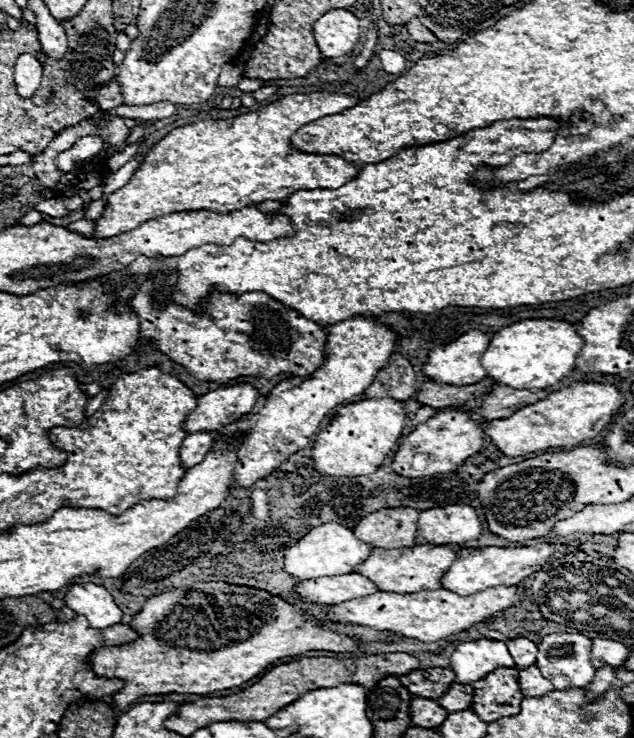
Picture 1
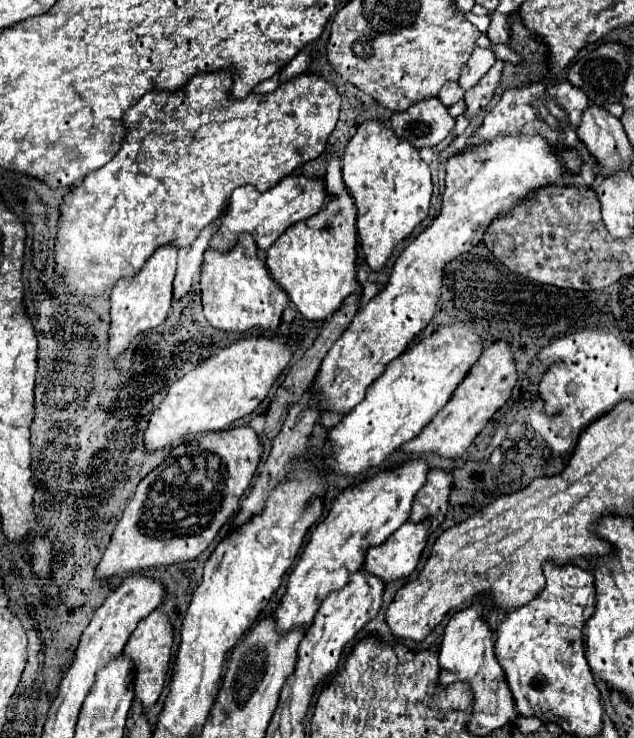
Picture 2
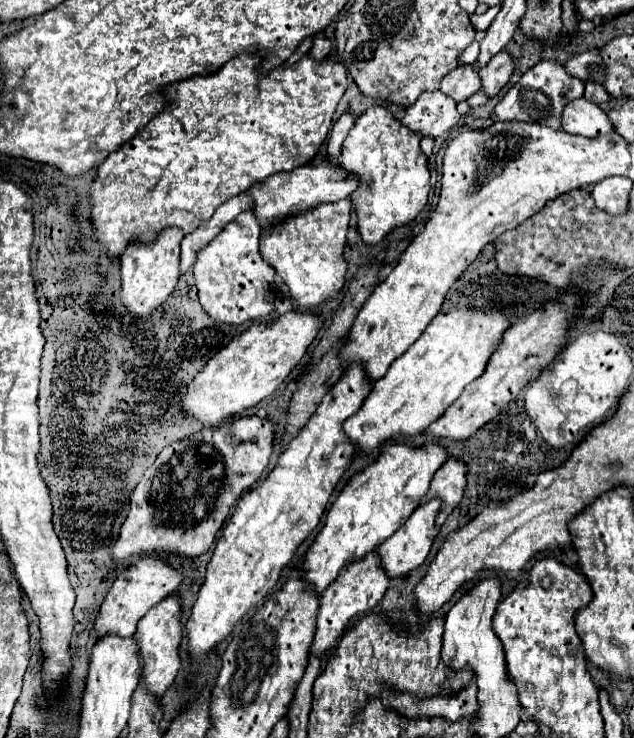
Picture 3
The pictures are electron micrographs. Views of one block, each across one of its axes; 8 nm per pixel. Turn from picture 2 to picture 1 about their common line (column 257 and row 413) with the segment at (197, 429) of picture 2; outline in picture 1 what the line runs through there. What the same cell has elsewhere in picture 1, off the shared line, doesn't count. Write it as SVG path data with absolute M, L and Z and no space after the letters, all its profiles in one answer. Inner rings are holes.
M366 398L348 406L342 406L332 422L316 436L314 468L328 476L368 476L372 474L402 436L408 414L396 398Z

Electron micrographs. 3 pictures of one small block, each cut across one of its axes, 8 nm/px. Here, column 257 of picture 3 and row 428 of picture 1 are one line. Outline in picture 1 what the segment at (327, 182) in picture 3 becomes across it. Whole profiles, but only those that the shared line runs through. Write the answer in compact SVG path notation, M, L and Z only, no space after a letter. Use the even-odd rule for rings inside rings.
M236 384L202 394L198 396L196 408L186 418L184 430L188 434L216 432L220 426L230 424L242 414L250 412L256 400L258 390L252 384Z

